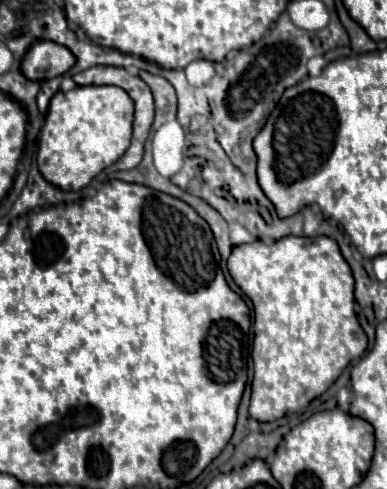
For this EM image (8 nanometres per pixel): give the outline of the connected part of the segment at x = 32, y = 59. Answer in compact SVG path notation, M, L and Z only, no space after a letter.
M51 40L35 42L21 60L23 74L29 80L37 80L37 82L63 76L73 64L75 64L75 56L71 54L71 50Z

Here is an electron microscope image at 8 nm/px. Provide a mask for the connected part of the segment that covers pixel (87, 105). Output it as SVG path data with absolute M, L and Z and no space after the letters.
M79 86L69 92L57 92L49 102L49 112L39 138L37 164L45 180L63 190L81 190L87 186L101 170L117 162L129 148L133 110L135 106L131 96L119 86Z

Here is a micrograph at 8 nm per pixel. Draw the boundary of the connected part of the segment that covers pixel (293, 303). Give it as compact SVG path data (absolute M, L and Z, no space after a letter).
M283 236L281 240L275 240L273 244L265 244L261 240L255 240L255 242L249 242L249 244L239 244L233 248L229 260L227 260L227 268L233 276L233 280L237 282L237 286L251 298L253 302L253 310L255 310L255 322L253 322L253 328L255 328L255 338L253 338L253 362L255 362L255 374L253 374L253 382L251 382L251 404L249 404L249 414L251 418L259 420L259 422L271 422L271 420L277 420L285 414L291 414L291 412L299 412L303 408L307 408L307 404L317 398L319 394L323 394L339 376L341 372L347 368L347 364L355 358L359 358L365 348L367 348L367 334L363 332L359 320L357 320L357 314L355 314L355 296L353 296L353 290L355 290L355 280L353 280L353 272L347 264L347 260L343 258L341 250L339 250L339 244L329 238L329 236L315 236L315 238L307 238L307 236Z

